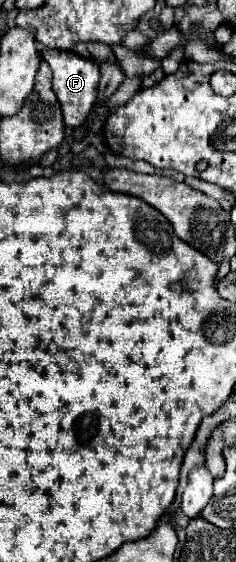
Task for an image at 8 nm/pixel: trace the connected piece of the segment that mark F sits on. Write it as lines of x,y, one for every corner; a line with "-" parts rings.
41,47
41,55
53,69
53,91
57,95
57,101
61,103
65,125
73,127
73,129
81,127
85,123
87,115
91,113
91,107
97,99
97,85
101,79
99,67
93,61
75,55
73,51
55,51
49,47

